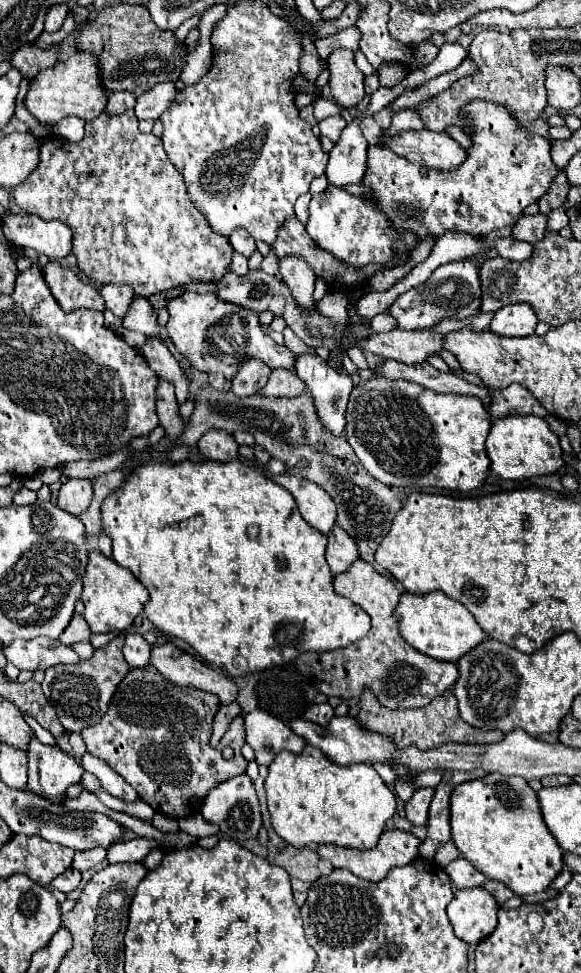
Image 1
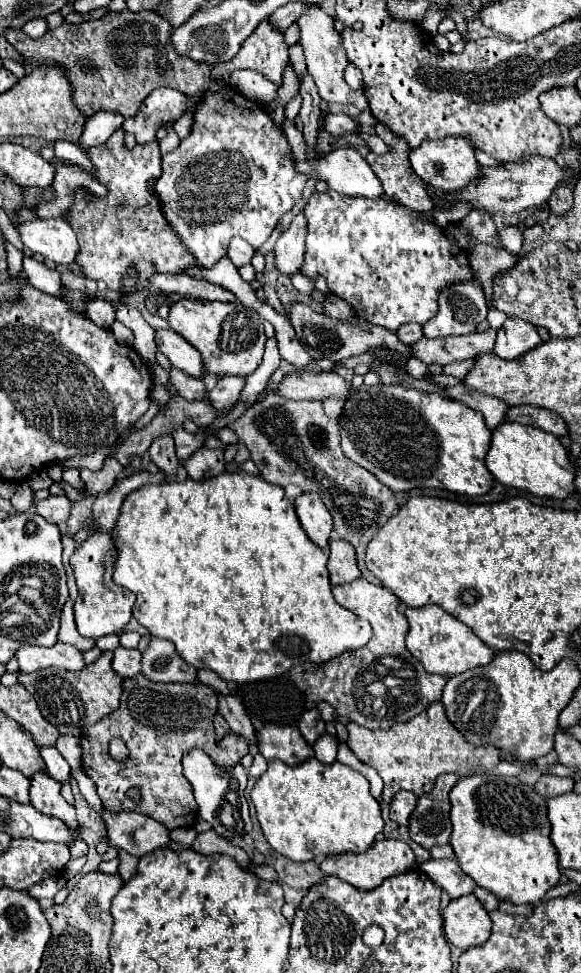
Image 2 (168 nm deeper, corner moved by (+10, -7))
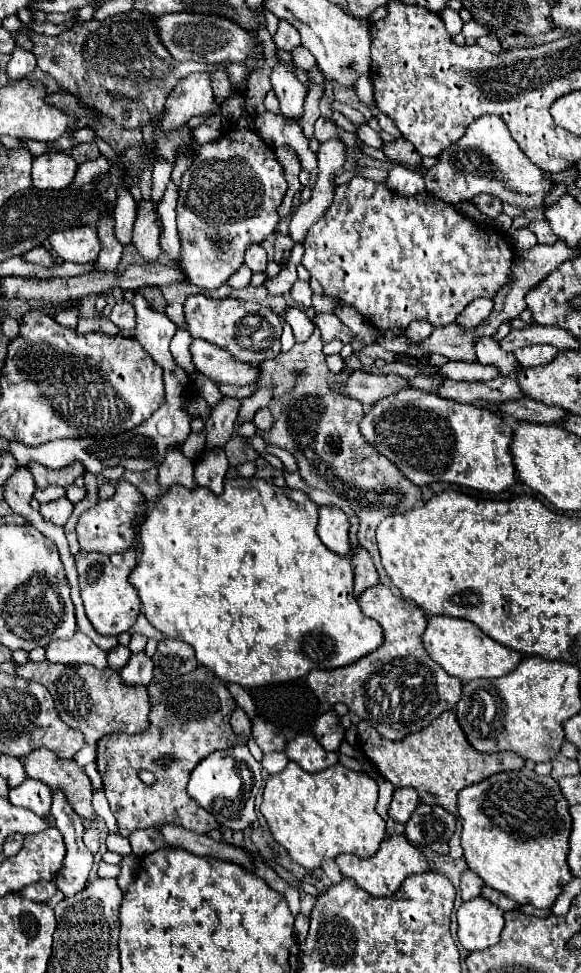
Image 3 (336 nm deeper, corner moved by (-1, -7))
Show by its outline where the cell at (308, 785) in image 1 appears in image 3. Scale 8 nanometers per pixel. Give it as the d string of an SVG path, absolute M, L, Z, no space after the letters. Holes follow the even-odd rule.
M288 761L288 765L280 773L270 775L270 779L266 781L260 811L268 821L272 837L290 853L290 857L306 869L316 869L326 857L334 859L336 855L342 853L370 857L378 851L386 833L386 821L376 813L374 809L376 801L378 801L378 785L372 777L368 777L362 771L350 771L340 763L336 763L326 771L308 773L298 763Z

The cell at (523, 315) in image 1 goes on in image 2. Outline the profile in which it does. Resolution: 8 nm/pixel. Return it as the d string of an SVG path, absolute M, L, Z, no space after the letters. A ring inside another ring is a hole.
M509 317L503 323L503 327L497 331L495 355L507 361L513 361L529 353L531 349L535 349L539 343L541 343L541 337L535 325L527 321L519 321L517 317Z

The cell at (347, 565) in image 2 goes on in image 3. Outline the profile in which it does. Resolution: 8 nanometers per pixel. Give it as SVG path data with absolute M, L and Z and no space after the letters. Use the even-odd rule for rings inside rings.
M356 547L352 551L352 565L354 565L354 593L360 595L368 587L374 587L378 583L378 573L372 563L372 557L366 549Z

